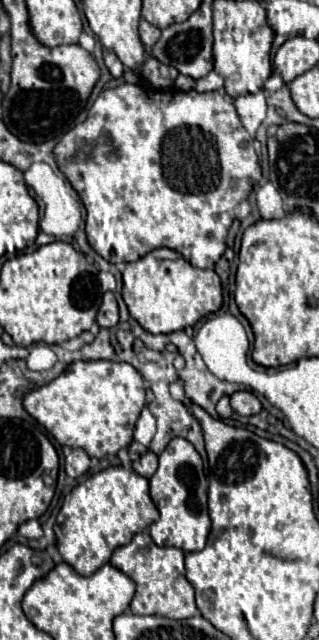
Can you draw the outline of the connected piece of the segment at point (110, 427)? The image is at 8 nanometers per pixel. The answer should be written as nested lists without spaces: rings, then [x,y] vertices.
[[[79,360],[67,364],[63,374],[59,374],[49,384],[31,390],[23,398],[23,408],[47,428],[47,432],[61,444],[69,448],[83,448],[89,456],[103,458],[107,454],[117,454],[121,448],[129,446],[133,440],[133,428],[139,418],[139,412],[145,408],[147,400],[145,380],[143,376],[127,362],[113,362],[113,360]]]

